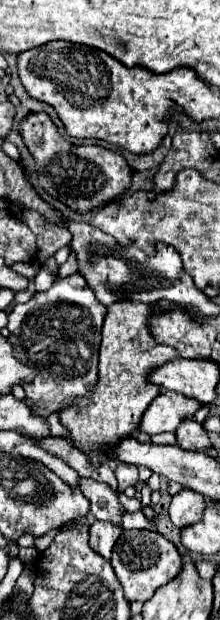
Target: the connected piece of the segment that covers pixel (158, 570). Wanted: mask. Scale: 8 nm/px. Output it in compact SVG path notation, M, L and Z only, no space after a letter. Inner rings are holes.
M130 529L122 531L110 559L116 577L124 587L124 595L128 601L148 601L158 587L176 579L178 571L182 571L182 555L178 553L176 545L170 543L158 531L148 529Z

